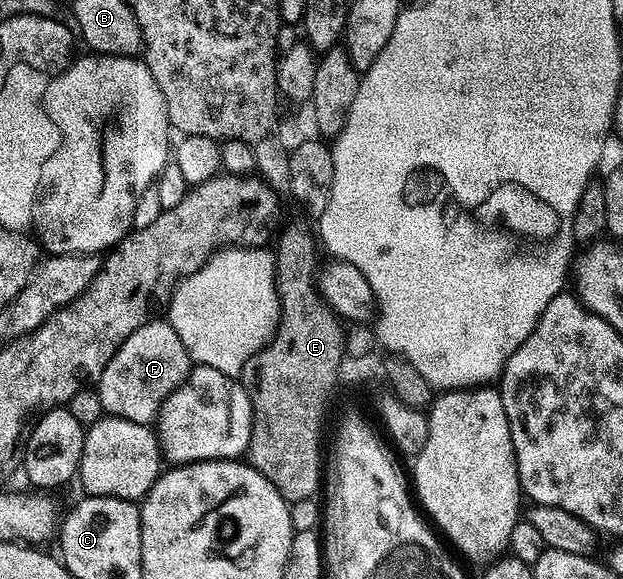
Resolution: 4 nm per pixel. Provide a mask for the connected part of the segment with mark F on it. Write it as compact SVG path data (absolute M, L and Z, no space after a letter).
M148 320L133 332L117 348L113 360L105 364L97 389L101 396L104 411L110 417L133 420L146 426L159 417L159 409L165 399L186 380L193 369L193 363L181 336L173 332L171 323L166 320Z

